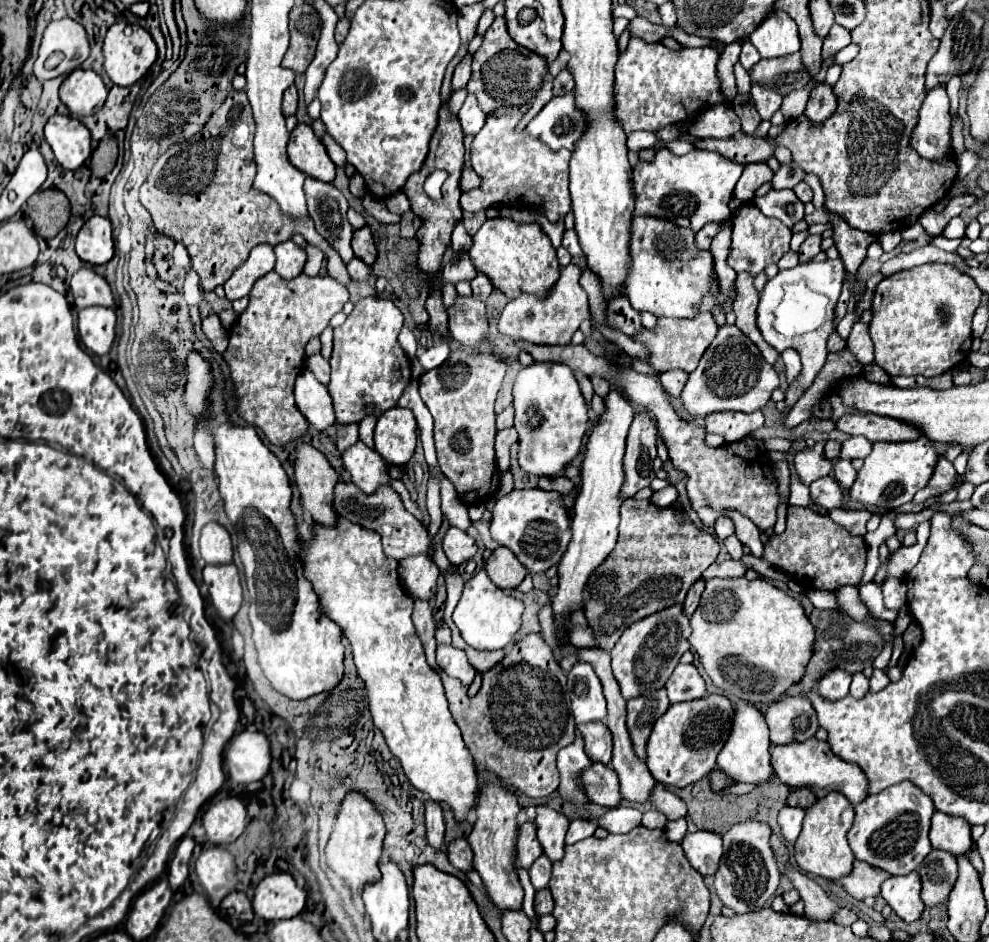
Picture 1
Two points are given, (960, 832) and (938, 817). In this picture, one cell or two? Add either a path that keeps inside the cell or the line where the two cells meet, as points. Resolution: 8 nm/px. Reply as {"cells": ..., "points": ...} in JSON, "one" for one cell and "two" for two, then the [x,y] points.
{"cells":"one","points":[[948,826]]}

